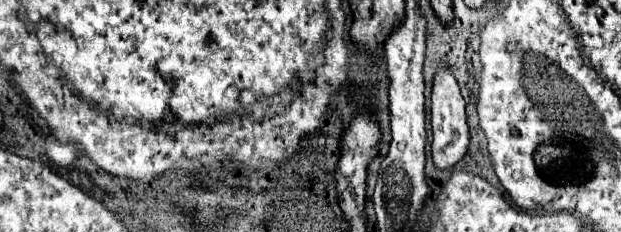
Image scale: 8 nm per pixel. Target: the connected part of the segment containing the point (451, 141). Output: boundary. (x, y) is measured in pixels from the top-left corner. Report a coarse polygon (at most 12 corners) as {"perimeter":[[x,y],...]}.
{"perimeter":[[447,68],[431,94],[433,164],[453,168],[467,152],[465,100]]}

